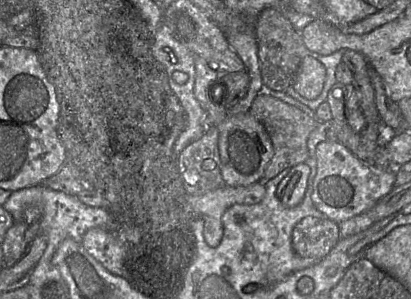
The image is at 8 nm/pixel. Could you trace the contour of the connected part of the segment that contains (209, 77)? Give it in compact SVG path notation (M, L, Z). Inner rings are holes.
M195 56L195 86L194 94L202 108L208 115L208 123L217 126L219 130L219 151L221 160L221 174L224 185L248 186L261 181L267 165L273 157L273 145L263 126L249 111L237 115L229 115L228 108L222 105L226 95L219 101L212 101L209 93L216 88L226 88L224 82L217 82L224 73L214 69L203 57ZM213 83L215 83L213 85Z

